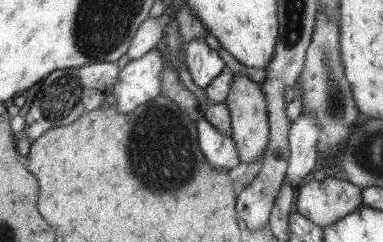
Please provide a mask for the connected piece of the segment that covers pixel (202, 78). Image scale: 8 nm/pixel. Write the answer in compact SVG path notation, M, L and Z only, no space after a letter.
M195 38L184 43L184 63L193 84L203 89L209 86L225 67L217 52L211 50L204 38Z

